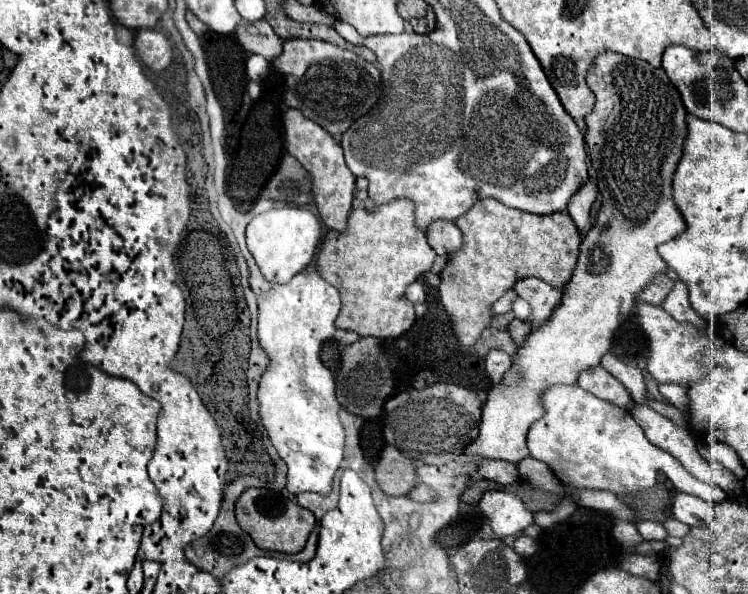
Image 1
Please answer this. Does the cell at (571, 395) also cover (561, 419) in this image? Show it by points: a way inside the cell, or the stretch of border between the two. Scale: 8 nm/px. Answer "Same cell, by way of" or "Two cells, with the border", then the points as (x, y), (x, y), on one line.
Same cell, by way of (557, 411)

